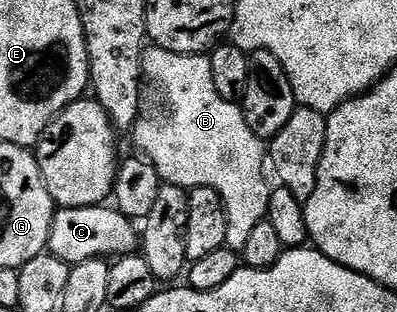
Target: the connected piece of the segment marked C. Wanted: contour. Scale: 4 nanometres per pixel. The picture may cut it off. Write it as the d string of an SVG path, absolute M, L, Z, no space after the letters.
M117 207L58 208L54 213L48 252L68 265L73 266L99 258L129 256L137 253L139 248L140 232L135 221L118 211Z

